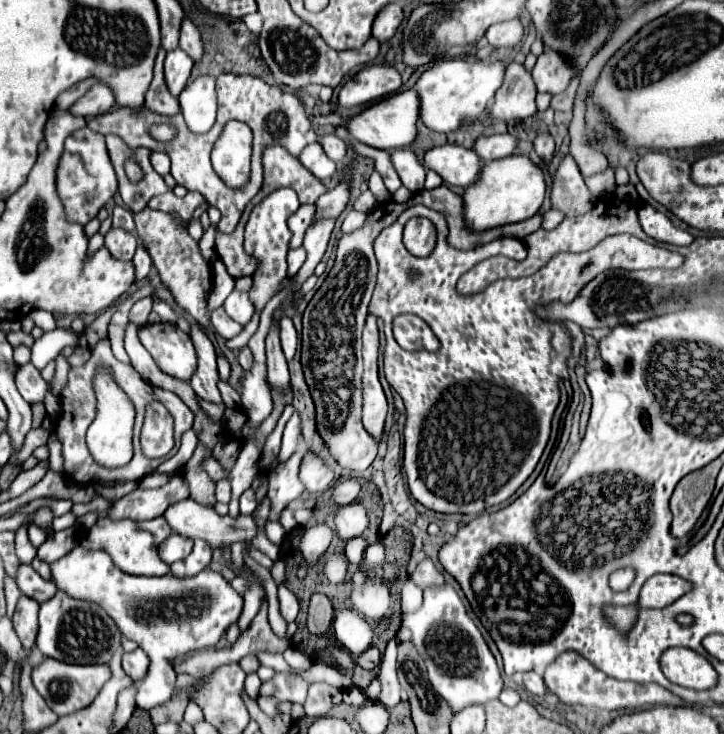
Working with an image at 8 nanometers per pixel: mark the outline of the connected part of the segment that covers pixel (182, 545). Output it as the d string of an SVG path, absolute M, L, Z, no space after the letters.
M177 533L169 535L161 545L159 545L159 557L165 561L165 563L175 563L175 561L181 561L185 559L193 549L193 541L189 541L187 537L181 537Z

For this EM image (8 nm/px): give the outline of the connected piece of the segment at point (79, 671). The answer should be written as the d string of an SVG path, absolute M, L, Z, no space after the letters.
M47 657L37 667L33 667L35 689L59 717L87 707L87 699L91 699L91 695L97 695L109 679L111 679L109 665L69 665Z

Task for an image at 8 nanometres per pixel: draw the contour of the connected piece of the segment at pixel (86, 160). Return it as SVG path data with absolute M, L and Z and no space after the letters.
M89 127L71 133L65 139L65 149L61 161L57 163L57 195L61 197L61 205L65 205L65 217L69 217L69 221L77 221L79 225L87 225L115 193L117 177L107 155L105 137Z

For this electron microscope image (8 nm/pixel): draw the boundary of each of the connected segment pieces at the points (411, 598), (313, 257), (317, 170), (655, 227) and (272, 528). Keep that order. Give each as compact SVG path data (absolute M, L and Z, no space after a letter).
M405 579L403 581L403 593L401 593L401 611L403 613L411 613L411 611L417 611L421 607L421 589L411 581L411 579Z
M325 219L325 221L319 221L319 223L315 223L307 229L305 241L303 241L303 247L307 249L307 261L297 273L297 283L299 285L313 273L315 265L321 261L321 257L327 249L331 231L333 231L333 223L335 223L335 219Z
M313 143L313 145L307 145L303 151L301 151L301 157L299 161L305 165L307 171L311 171L317 179L329 179L337 165L325 155L323 147L319 143Z
M651 205L639 207L637 217L639 217L639 225L643 227L643 231L657 241L665 241L673 245L687 245L693 241L693 237L687 231L675 227L663 213L659 213Z
M267 521L267 527L265 527L265 533L267 533L267 539L275 545L281 545L283 537L285 537L285 529L279 525L279 523L271 523Z

